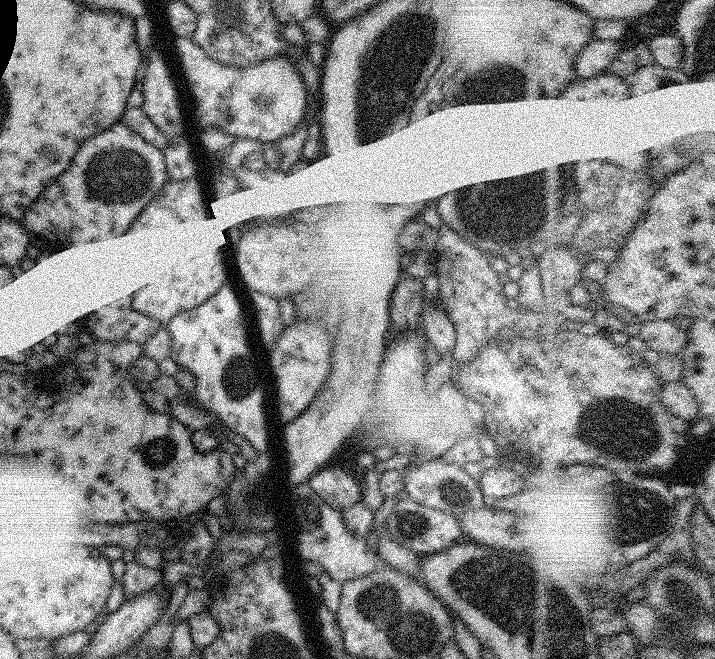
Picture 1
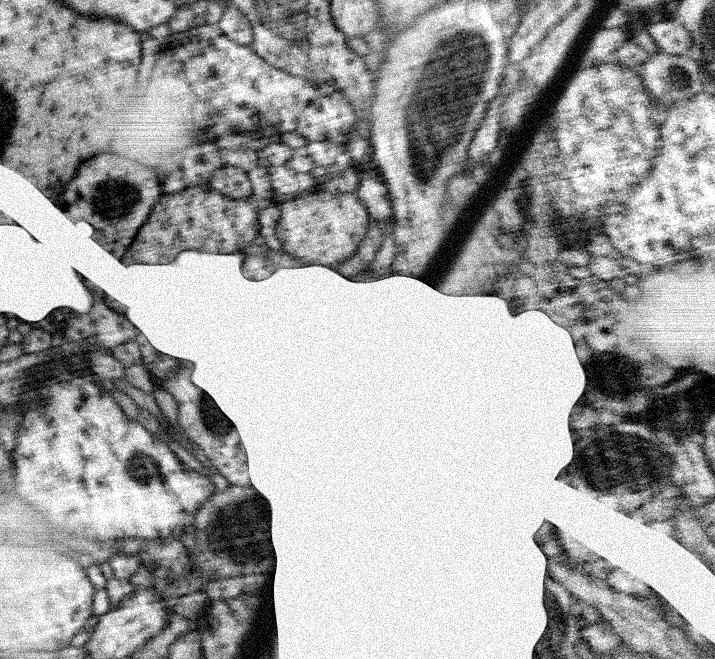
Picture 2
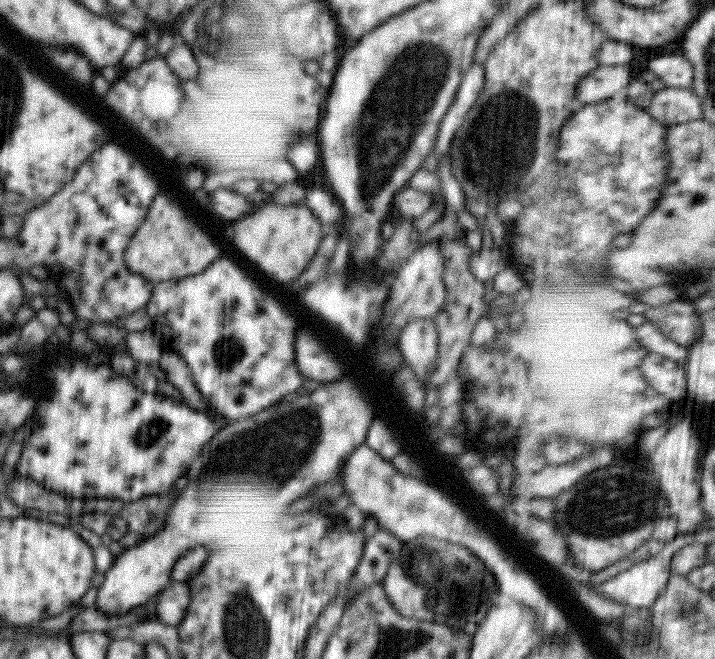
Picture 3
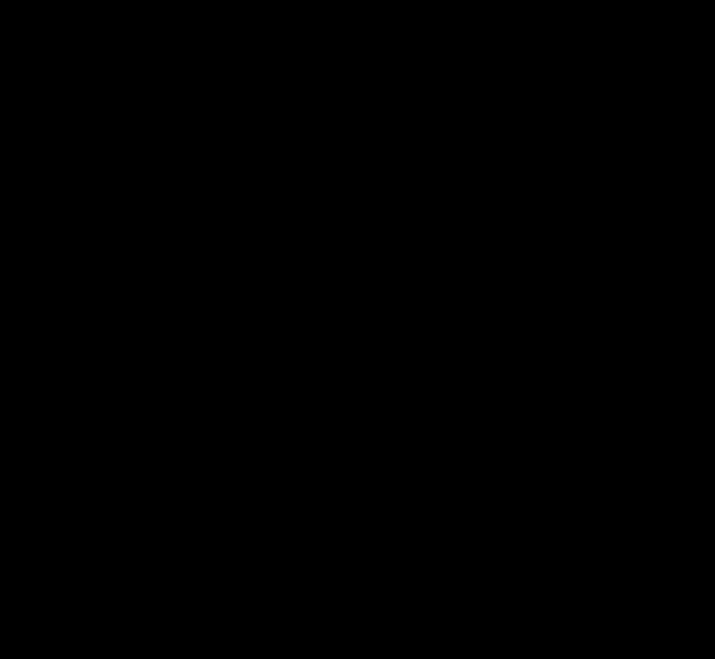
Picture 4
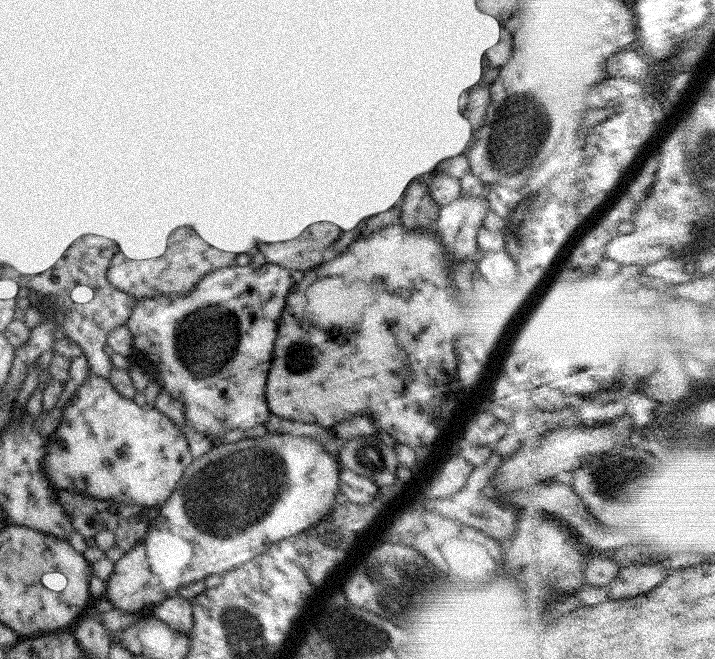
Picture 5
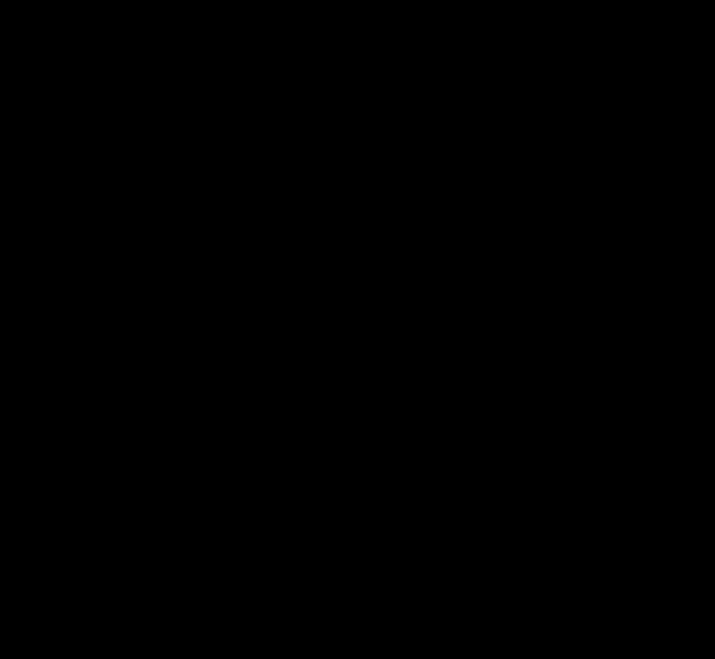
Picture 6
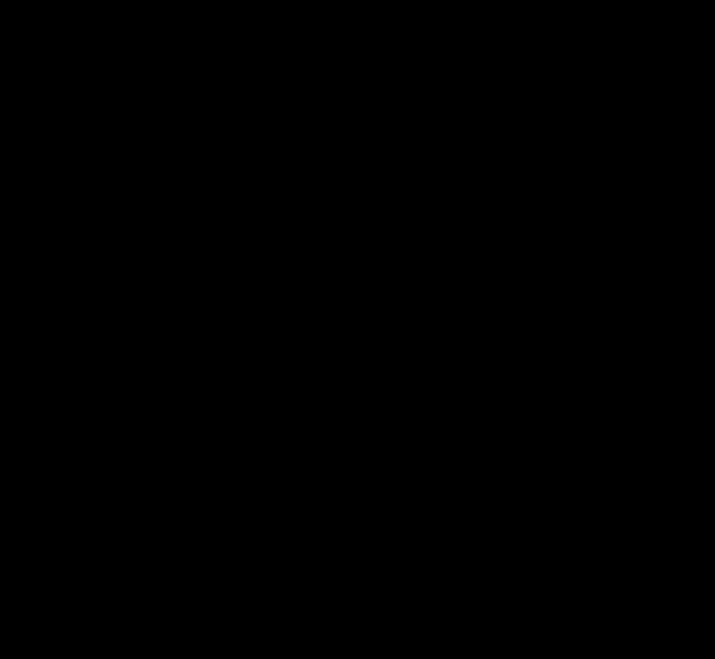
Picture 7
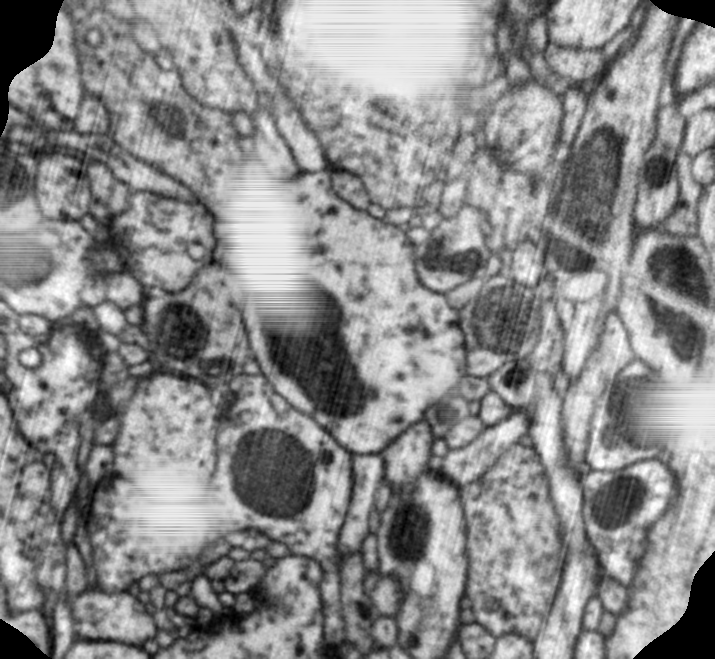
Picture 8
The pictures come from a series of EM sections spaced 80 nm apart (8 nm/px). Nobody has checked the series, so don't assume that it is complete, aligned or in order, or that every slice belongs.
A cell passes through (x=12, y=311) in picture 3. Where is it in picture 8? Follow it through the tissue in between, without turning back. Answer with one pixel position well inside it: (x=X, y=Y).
(x=97, y=615)

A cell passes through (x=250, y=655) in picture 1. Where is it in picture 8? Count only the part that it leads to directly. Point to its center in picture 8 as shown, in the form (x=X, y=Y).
(x=517, y=557)

